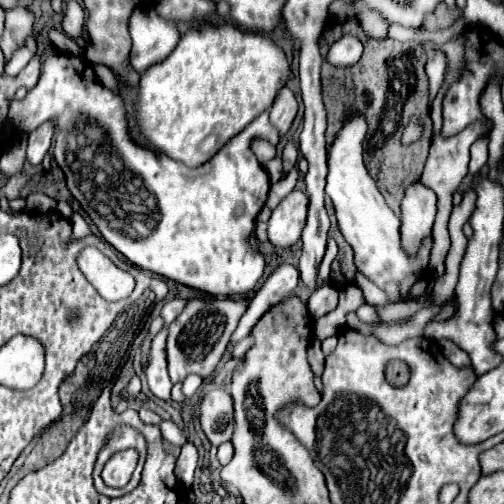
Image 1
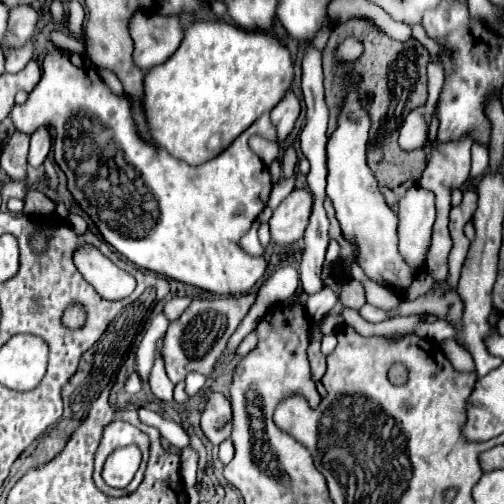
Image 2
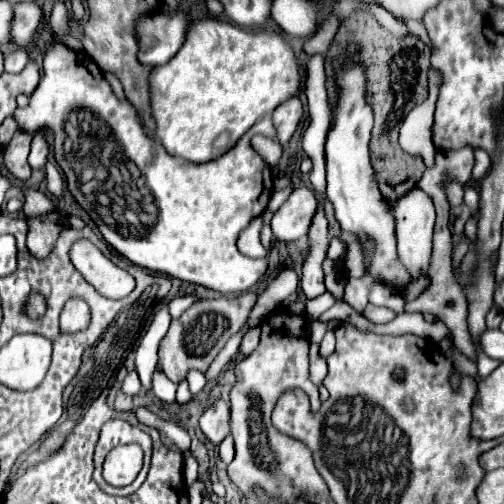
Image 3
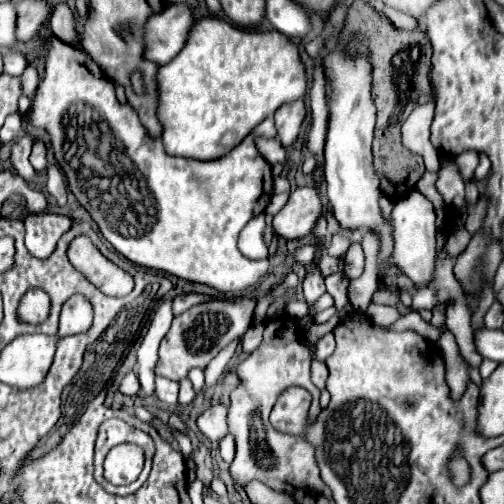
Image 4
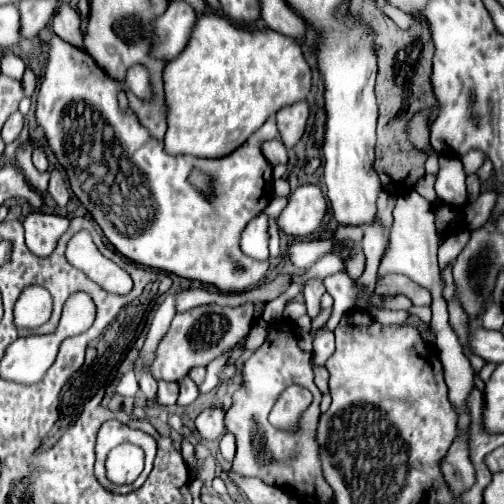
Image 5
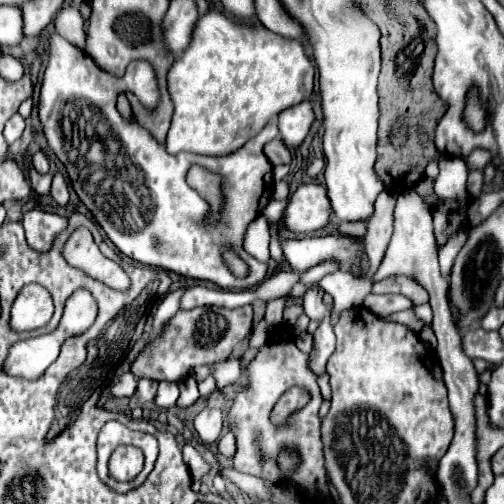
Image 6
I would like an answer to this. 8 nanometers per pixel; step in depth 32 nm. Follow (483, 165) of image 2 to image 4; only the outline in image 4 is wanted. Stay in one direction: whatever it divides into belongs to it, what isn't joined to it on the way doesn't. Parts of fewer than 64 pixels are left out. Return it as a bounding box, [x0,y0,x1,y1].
[474,154,490,182]

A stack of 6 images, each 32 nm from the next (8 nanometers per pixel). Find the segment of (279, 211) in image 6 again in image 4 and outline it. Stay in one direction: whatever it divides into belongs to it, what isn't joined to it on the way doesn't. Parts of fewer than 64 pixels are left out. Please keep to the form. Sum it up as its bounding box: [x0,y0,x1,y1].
[266,193,289,216]

